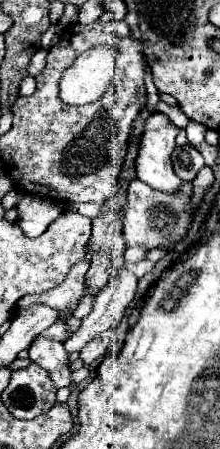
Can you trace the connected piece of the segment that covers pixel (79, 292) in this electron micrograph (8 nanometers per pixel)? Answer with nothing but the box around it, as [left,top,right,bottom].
[17,261,89,315]

